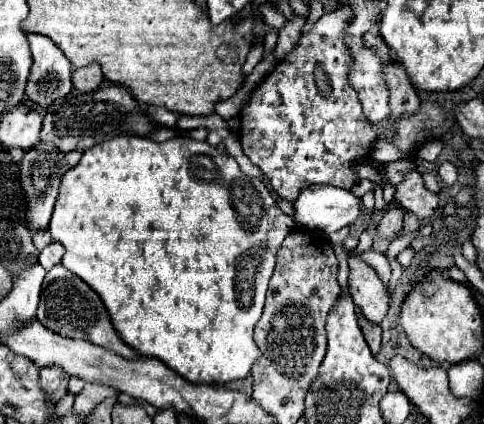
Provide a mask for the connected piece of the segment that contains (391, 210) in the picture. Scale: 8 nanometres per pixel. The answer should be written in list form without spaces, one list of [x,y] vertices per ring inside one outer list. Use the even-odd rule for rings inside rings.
[[[392,200],[382,216],[382,220],[378,222],[378,234],[382,238],[396,238],[396,234],[402,230],[402,222],[404,222],[404,208],[398,206],[398,200]]]

